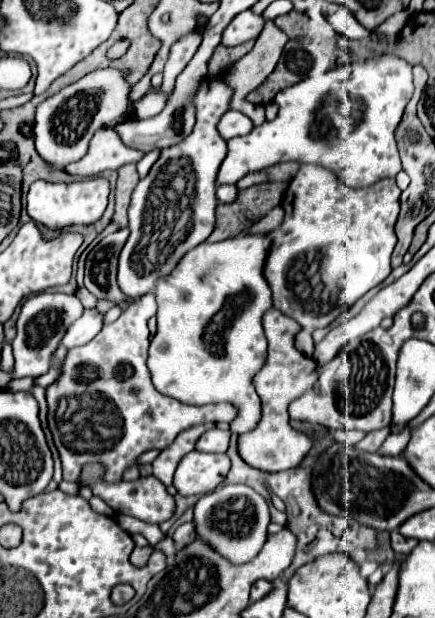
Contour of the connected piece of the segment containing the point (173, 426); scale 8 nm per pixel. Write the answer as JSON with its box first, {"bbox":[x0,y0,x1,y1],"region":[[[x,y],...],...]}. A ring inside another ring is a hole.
{"bbox":[46,295,236,485],"region":[[[144,295],[140,301],[126,307],[126,311],[114,321],[104,325],[104,329],[86,345],[74,347],[68,351],[66,359],[60,365],[58,379],[46,387],[48,401],[48,429],[54,437],[54,445],[60,453],[64,479],[86,485],[80,479],[82,467],[88,463],[100,463],[104,467],[104,481],[120,481],[126,467],[136,463],[136,457],[148,449],[166,449],[180,431],[200,425],[200,423],[230,423],[236,417],[236,407],[230,403],[214,403],[214,405],[186,405],[178,399],[170,399],[158,393],[152,385],[146,357],[148,357],[148,337],[150,331],[146,327],[148,319],[156,315],[154,295]]]}

